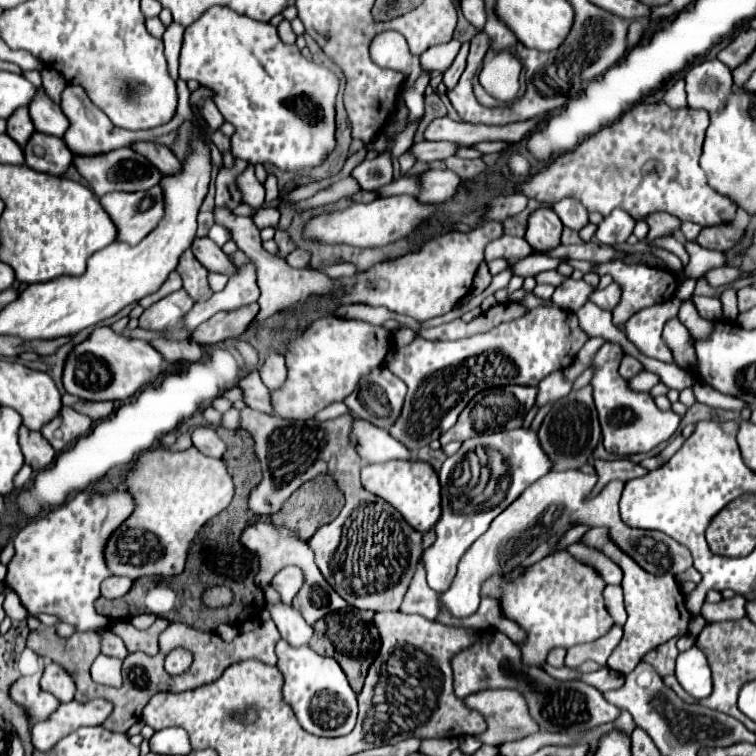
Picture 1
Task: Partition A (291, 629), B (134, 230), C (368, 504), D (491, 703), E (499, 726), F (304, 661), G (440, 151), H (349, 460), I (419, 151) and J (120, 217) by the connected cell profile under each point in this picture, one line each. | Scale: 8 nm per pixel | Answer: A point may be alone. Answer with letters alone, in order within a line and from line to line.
A
B J
C H
D E
F
G I

